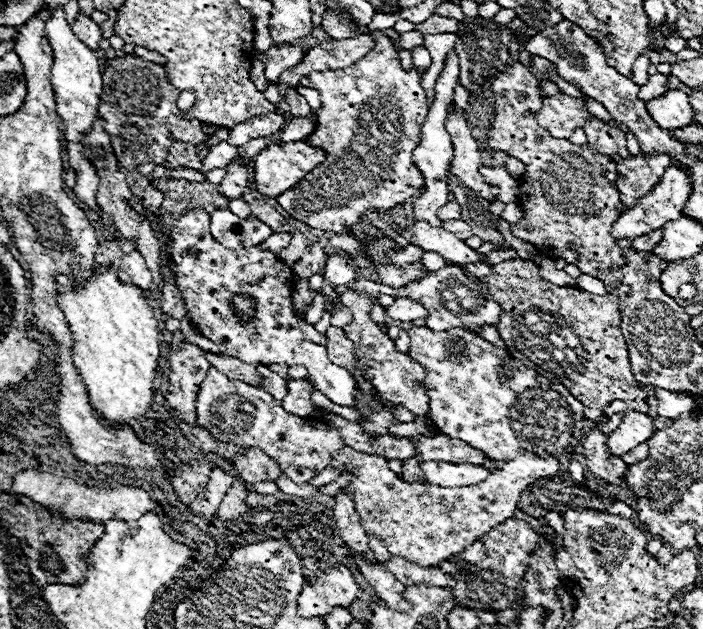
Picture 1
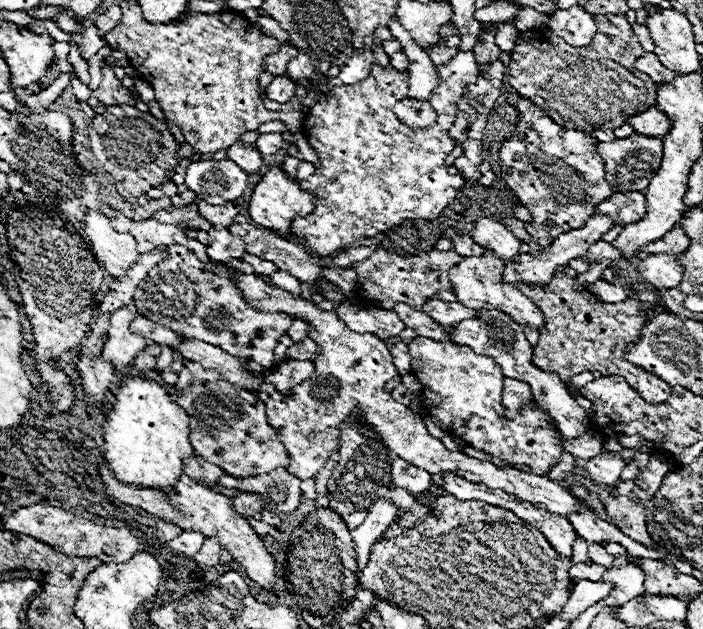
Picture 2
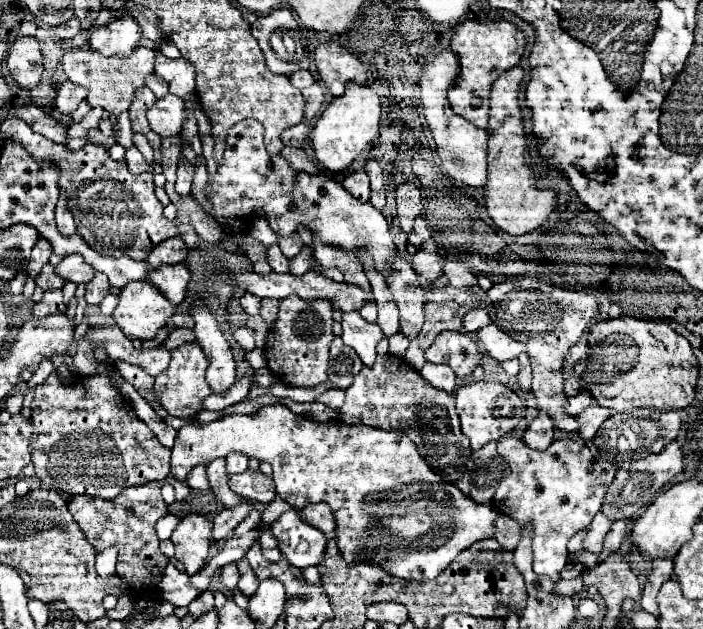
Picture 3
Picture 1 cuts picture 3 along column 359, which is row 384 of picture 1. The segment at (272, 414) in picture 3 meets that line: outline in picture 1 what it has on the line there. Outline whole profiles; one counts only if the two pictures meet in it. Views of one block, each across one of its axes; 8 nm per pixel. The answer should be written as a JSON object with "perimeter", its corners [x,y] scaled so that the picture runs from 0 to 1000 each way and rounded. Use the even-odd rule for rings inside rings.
{"perimeter":[[[586,518],[580,531],[586,541],[580,566],[597,576],[606,588],[603,614],[612,633],[609,665],[634,693],[654,696],[657,703],[666,703],[666,709],[688,715],[688,722],[694,722],[694,728],[706,734],[723,734],[723,728],[734,728],[740,722],[740,712],[762,722],[780,722],[797,731],[814,722],[831,696],[828,642],[805,617],[799,617],[799,626],[791,623],[791,614],[780,601],[768,598],[762,588],[748,585],[723,560],[708,556],[688,537],[657,521],[615,528],[606,518]]]}

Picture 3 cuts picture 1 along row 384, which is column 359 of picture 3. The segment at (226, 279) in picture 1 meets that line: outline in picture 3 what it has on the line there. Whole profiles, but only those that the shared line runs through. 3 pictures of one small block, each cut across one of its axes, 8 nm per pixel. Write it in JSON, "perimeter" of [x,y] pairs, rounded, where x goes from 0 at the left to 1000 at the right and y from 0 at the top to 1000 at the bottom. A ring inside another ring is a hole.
{"perimeter":[[[492,496],[486,509],[486,541],[506,556],[515,579],[529,585],[535,572],[535,550],[546,537],[538,515],[521,512],[509,496]]]}

